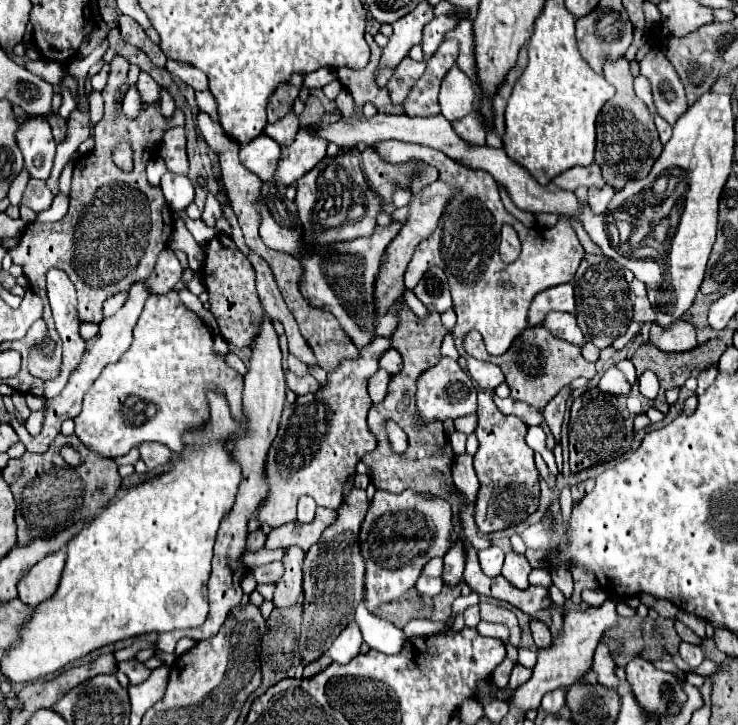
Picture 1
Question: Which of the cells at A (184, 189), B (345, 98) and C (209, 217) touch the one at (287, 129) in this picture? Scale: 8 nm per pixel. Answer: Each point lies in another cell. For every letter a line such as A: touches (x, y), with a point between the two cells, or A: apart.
A: apart
B: apart
C: apart

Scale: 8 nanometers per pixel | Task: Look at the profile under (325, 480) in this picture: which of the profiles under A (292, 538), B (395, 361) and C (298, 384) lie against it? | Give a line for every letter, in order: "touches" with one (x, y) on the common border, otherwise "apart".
A: touches (284, 524)
B: touches (381, 355)
C: touches (309, 393)

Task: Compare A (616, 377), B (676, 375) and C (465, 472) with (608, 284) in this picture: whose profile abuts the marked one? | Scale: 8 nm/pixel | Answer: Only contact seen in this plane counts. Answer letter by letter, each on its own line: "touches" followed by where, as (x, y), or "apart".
A: apart
B: apart
C: apart

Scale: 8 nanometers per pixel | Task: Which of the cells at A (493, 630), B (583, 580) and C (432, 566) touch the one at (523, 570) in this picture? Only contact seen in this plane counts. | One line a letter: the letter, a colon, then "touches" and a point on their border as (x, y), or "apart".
A: apart
B: apart
C: apart

